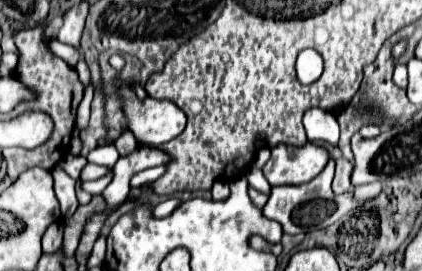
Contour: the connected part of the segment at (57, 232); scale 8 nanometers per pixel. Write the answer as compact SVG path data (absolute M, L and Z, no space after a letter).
M53 222L53 226L49 226L43 236L43 252L51 254L51 252L59 250L61 242L63 242L63 224Z

